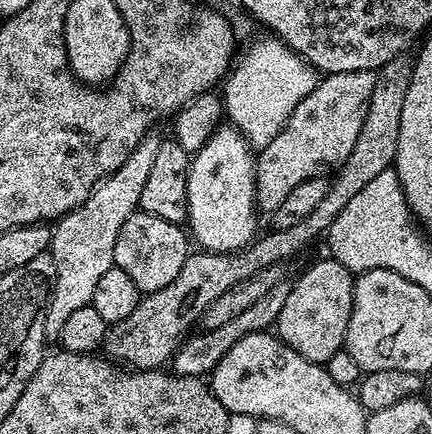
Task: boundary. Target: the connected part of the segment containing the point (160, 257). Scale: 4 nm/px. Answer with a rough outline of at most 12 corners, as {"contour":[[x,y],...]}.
{"contour":[[136,212],[115,265],[141,292],[165,288],[189,253],[180,223]]}

